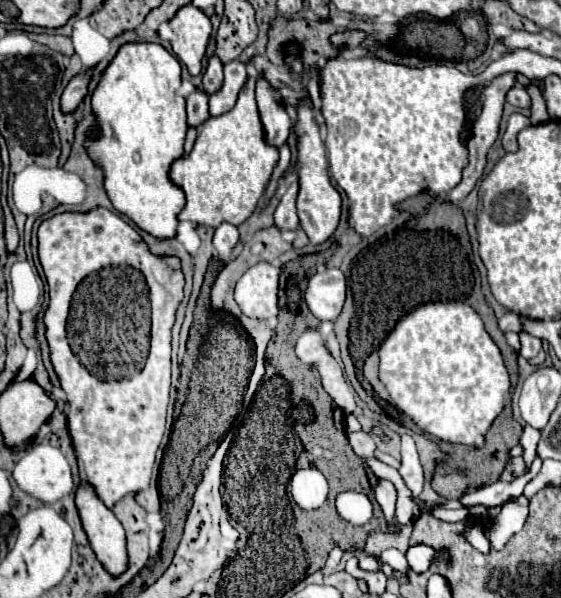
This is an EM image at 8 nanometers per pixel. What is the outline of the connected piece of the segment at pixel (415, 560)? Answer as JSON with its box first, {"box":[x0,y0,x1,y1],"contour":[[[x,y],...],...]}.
{"box":[407,545,449,573],"contour":[[[415,545],[415,547],[409,547],[409,551],[407,551],[409,567],[411,567],[415,573],[425,573],[425,571],[429,569],[431,561],[435,561],[437,557],[443,559],[443,561],[449,561],[447,549],[435,551],[435,549],[429,547],[429,545]]]}

